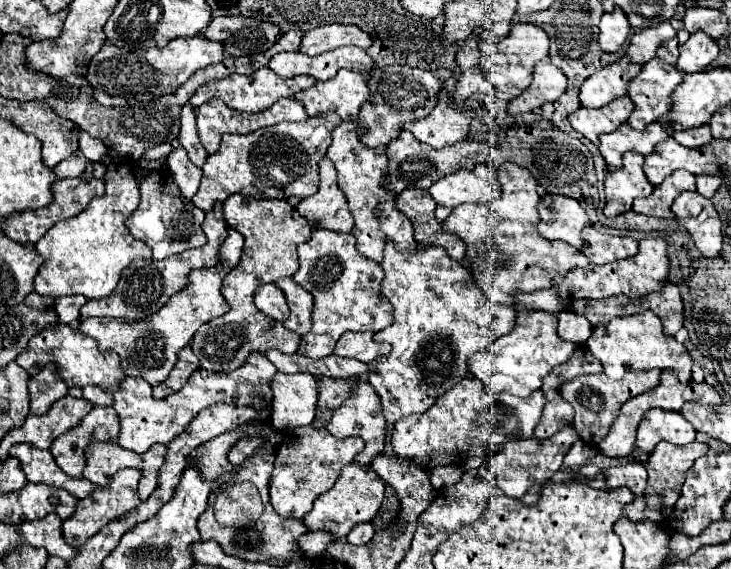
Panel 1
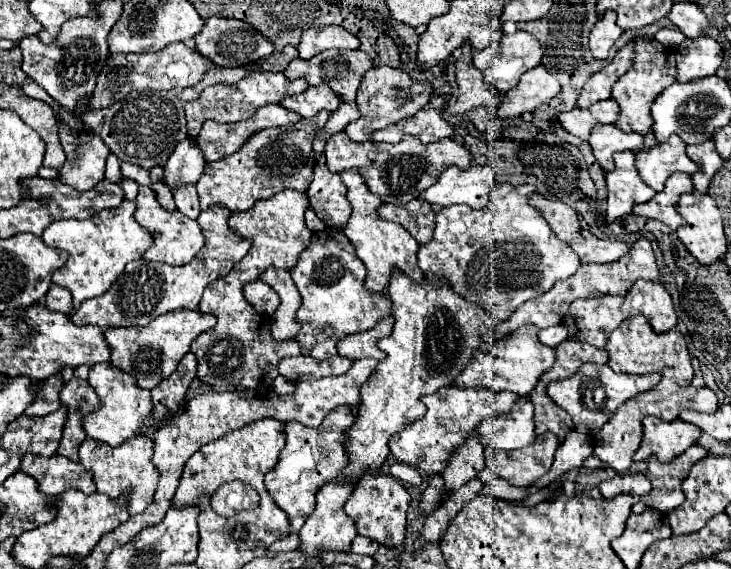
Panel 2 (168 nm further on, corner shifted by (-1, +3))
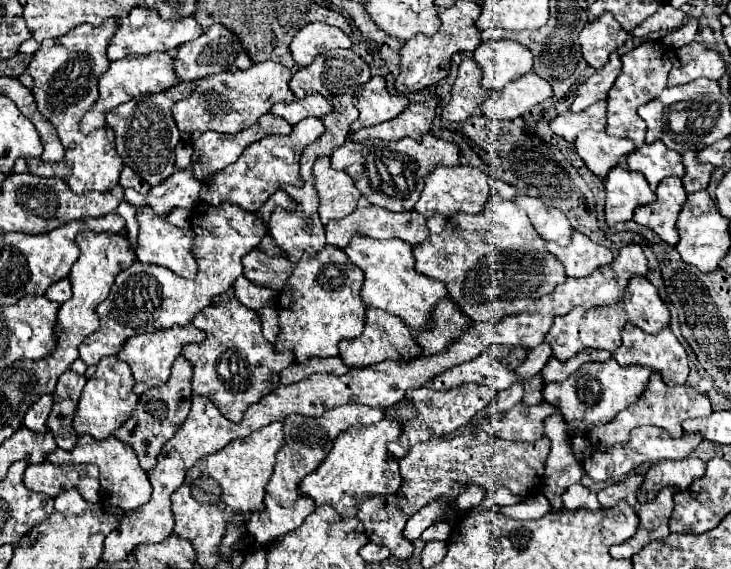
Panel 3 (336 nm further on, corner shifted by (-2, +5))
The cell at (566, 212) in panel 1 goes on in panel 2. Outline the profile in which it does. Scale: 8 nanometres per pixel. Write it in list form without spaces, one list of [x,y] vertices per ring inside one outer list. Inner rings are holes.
[[[540,194],[530,196],[530,206],[542,212],[544,220],[552,228],[552,232],[562,240],[562,242],[576,242],[580,238],[580,224],[576,210],[572,210],[568,204],[560,200],[548,200],[542,198]]]

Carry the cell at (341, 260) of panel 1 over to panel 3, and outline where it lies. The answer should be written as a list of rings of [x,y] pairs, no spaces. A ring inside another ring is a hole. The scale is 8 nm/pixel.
[[[325,246],[317,252],[317,256],[303,254],[277,298],[281,334],[277,338],[275,350],[293,352],[295,362],[315,356],[339,356],[339,340],[355,338],[365,328],[365,304],[359,298],[361,286],[361,268],[353,266],[341,248]]]

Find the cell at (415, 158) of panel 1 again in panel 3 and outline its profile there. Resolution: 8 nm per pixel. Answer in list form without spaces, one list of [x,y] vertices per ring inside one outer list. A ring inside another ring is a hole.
[[[425,134],[423,140],[419,142],[413,138],[401,138],[397,142],[345,140],[345,144],[341,148],[335,148],[331,154],[331,166],[335,170],[347,172],[355,180],[357,190],[371,204],[377,204],[393,212],[413,210],[415,202],[421,196],[427,174],[431,174],[433,168],[443,166],[443,164],[445,166],[459,164],[459,148],[457,144],[445,142],[433,134]]]

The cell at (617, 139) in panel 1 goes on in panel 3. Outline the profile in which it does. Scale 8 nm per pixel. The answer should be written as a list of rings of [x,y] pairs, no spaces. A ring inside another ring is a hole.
[[[585,130],[575,140],[575,150],[581,156],[581,160],[587,164],[587,168],[599,176],[605,178],[607,172],[617,164],[617,160],[629,152],[633,152],[633,142],[627,138],[609,136],[607,132],[593,132]]]

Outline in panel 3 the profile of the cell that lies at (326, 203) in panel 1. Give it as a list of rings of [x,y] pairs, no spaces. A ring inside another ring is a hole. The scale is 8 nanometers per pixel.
[[[317,158],[313,176],[319,196],[319,216],[323,224],[335,218],[343,218],[355,210],[361,194],[345,172],[331,168],[329,158]]]

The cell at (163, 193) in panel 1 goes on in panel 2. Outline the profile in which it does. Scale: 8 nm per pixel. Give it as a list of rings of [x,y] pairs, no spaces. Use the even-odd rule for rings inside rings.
[[[140,186],[140,194],[136,198],[136,222],[140,226],[144,226],[152,238],[154,238],[154,244],[146,250],[146,254],[142,256],[144,260],[154,260],[154,262],[164,262],[164,264],[170,264],[170,266],[184,266],[188,264],[198,252],[200,248],[204,246],[204,236],[200,232],[200,226],[196,224],[196,220],[190,220],[186,218],[184,214],[180,214],[178,210],[174,212],[168,212],[164,210],[158,202],[156,202],[156,196],[154,192],[148,188],[148,186]]]

